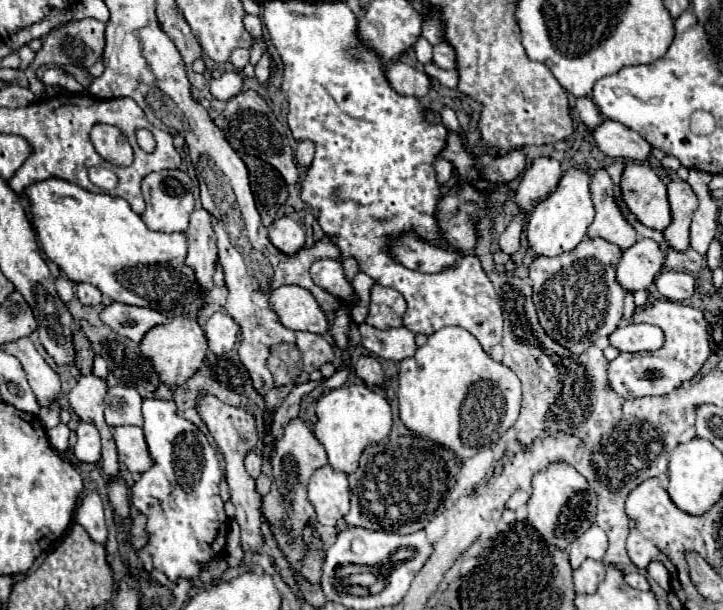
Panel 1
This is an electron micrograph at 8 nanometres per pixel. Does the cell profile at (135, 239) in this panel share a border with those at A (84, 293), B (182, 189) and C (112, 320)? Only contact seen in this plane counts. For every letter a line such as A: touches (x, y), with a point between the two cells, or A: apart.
A: touches (92, 285)
B: touches (156, 230)
C: touches (142, 306)

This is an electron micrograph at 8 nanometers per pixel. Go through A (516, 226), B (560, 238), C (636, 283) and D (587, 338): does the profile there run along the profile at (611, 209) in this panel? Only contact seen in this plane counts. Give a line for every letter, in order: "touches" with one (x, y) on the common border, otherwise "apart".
A: apart
B: touches (591, 202)
C: touches (631, 245)
D: touches (605, 241)

